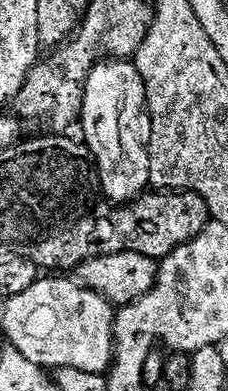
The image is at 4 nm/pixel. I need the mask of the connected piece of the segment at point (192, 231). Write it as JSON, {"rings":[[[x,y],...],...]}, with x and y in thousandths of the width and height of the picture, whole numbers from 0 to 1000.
{"rings":[[[649,488],[592,512],[588,647],[706,668],[772,634],[864,606],[925,560],[908,519],[851,491]]]}

